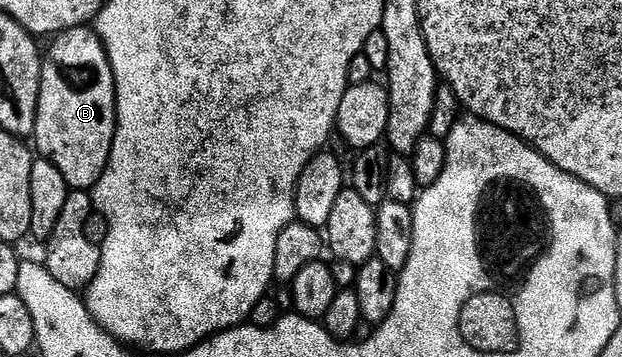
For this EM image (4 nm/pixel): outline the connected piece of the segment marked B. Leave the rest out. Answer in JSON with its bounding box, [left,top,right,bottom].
[32,27,117,189]

